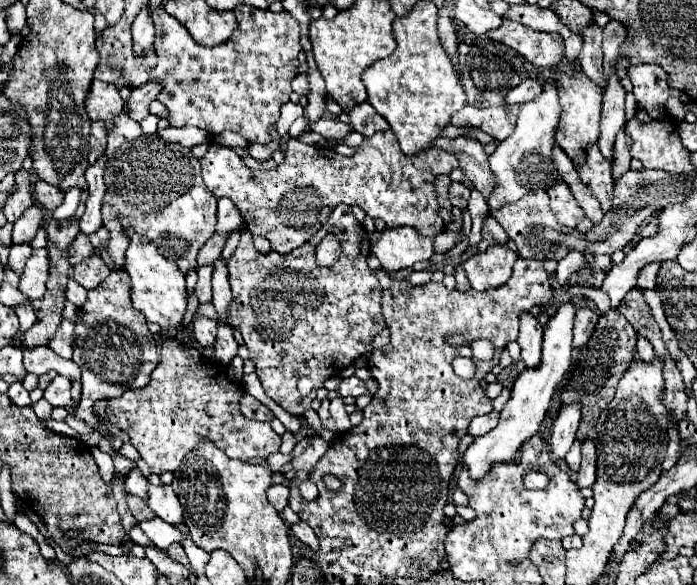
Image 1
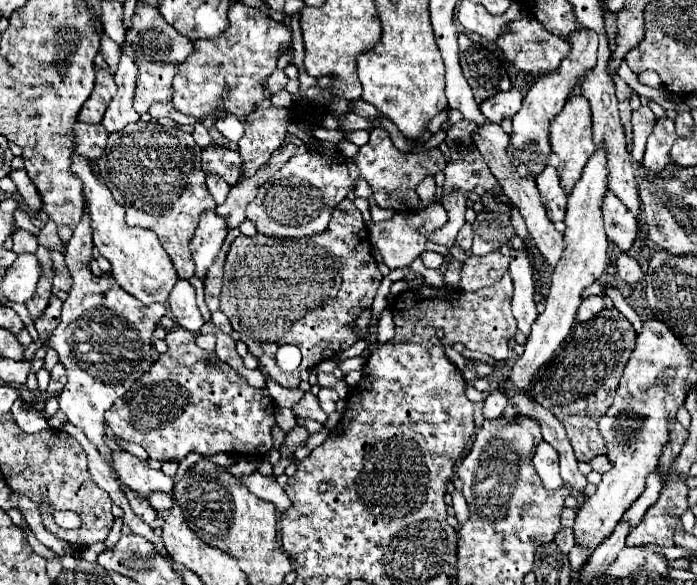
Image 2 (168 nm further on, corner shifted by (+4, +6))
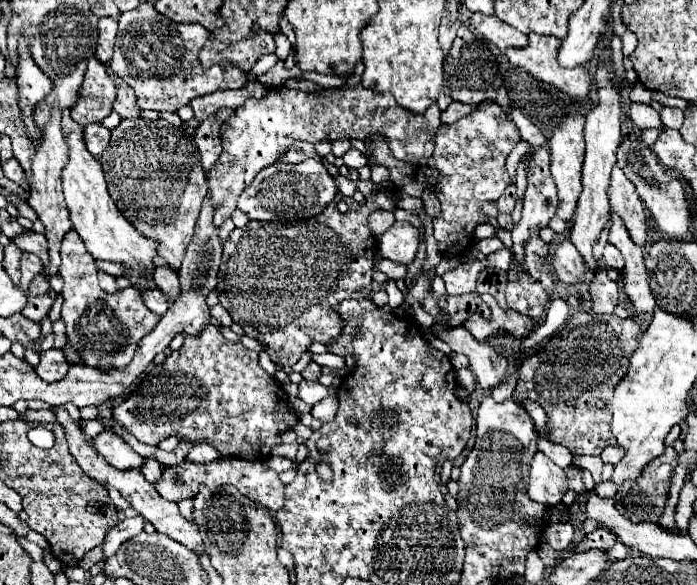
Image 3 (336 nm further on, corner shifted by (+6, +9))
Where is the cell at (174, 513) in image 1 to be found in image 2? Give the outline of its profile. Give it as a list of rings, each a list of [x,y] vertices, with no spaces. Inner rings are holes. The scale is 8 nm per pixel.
[[[125,450],[111,452],[111,460],[115,472],[119,474],[119,480],[135,492],[143,492],[145,496],[155,490],[171,494],[173,478],[165,476],[161,470],[153,470],[147,460],[141,460]]]

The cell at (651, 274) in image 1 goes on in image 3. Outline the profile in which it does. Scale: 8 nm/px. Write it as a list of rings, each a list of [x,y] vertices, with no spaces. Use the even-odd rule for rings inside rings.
[[[607,245],[605,247],[605,253],[603,253],[603,261],[607,267],[613,267],[613,269],[623,269],[625,261],[621,257],[621,253],[613,247],[613,245]]]

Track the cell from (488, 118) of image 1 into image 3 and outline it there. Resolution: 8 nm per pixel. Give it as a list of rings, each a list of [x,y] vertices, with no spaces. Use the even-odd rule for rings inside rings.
[[[357,85],[355,89],[325,89],[321,95],[305,93],[299,89],[271,87],[267,95],[259,101],[249,99],[243,107],[235,109],[235,115],[227,117],[221,125],[223,153],[209,171],[207,187],[209,199],[215,209],[213,223],[221,227],[225,219],[237,209],[237,199],[241,191],[255,179],[255,175],[267,165],[275,163],[293,141],[337,141],[337,139],[365,139],[373,133],[381,133],[389,139],[389,149],[397,159],[409,161],[413,165],[427,165],[433,147],[435,133],[441,127],[441,111],[431,105],[423,115],[409,113],[401,109],[393,97],[379,97],[377,93]]]

